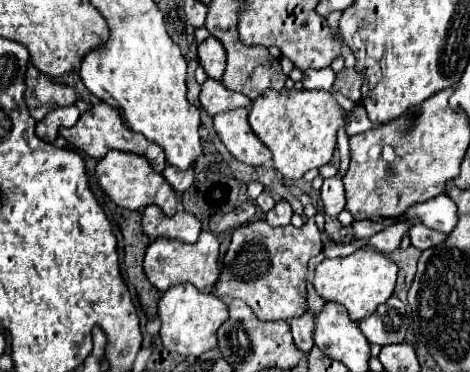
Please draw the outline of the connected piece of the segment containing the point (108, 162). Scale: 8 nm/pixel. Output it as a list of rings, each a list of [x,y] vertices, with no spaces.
[[[109,151],[95,167],[95,179],[103,193],[111,197],[111,201],[123,209],[139,211],[147,205],[157,205],[165,215],[173,215],[177,211],[177,195],[171,185],[163,179],[161,173],[155,173],[145,157],[123,153],[123,151]]]

